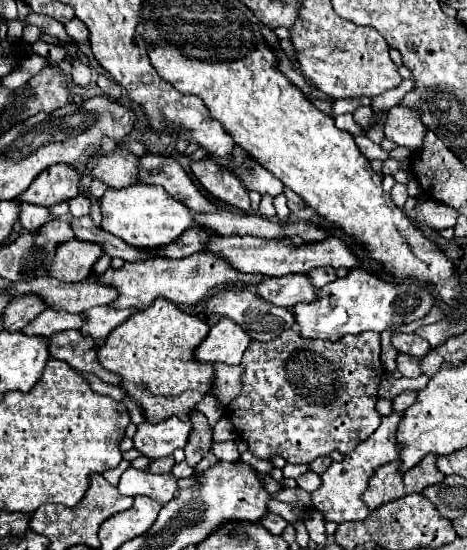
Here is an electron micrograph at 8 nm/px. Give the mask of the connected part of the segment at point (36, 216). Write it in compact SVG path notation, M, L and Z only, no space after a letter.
M22 204L22 210L20 210L20 224L34 232L38 230L42 224L46 224L50 220L50 208L46 206L30 206L30 204Z

